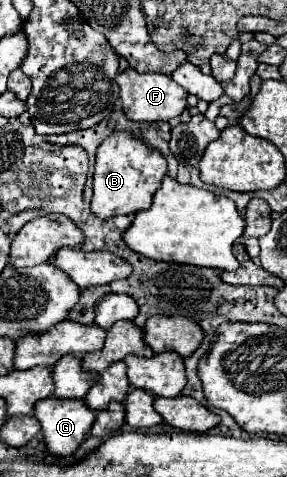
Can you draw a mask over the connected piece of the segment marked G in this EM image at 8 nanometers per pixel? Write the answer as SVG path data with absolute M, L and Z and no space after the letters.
M58 397L38 401L34 415L42 425L48 453L56 457L74 455L88 437L92 421L96 419L96 413L82 399L72 401Z

